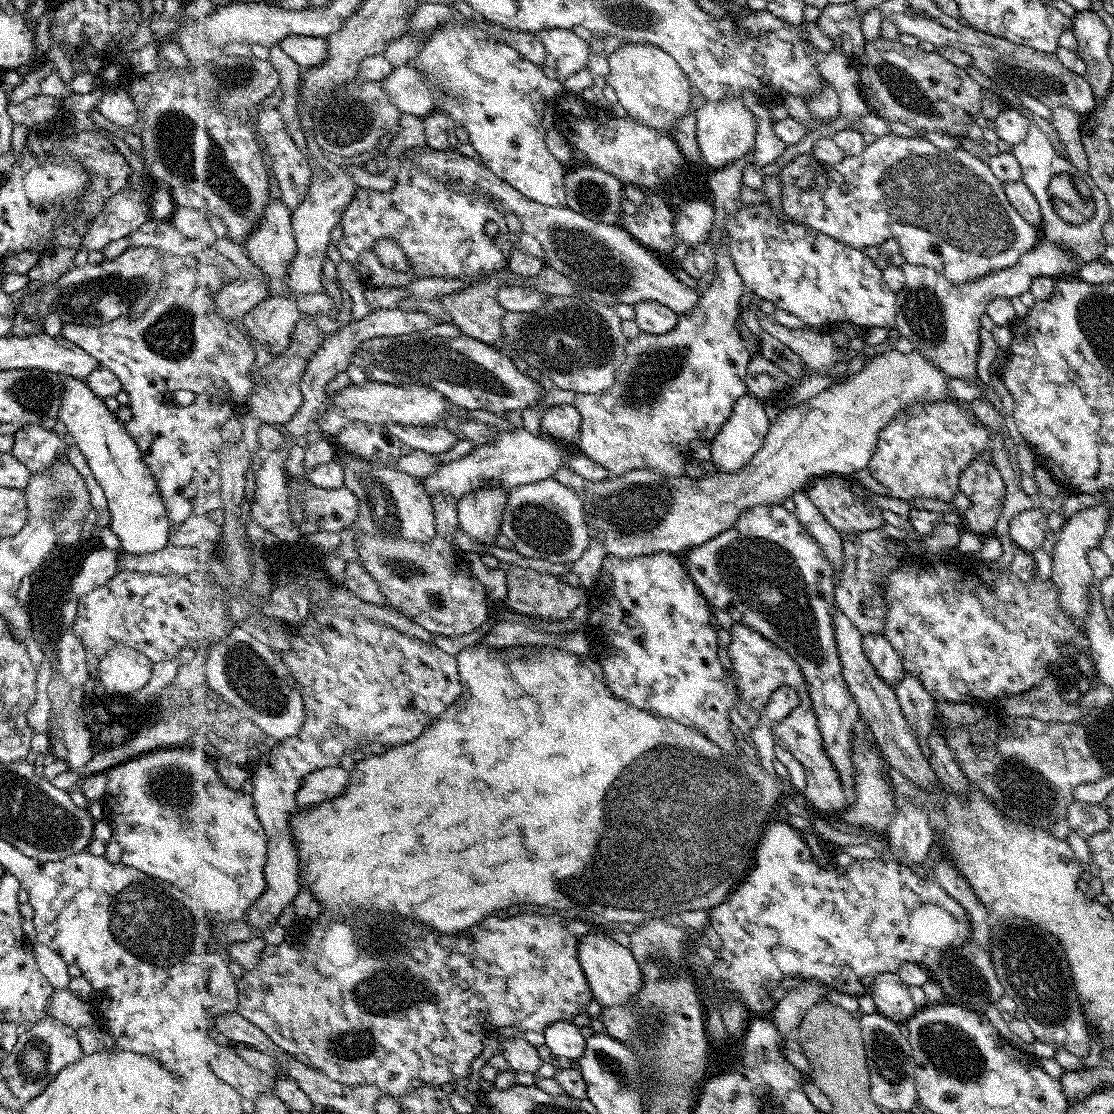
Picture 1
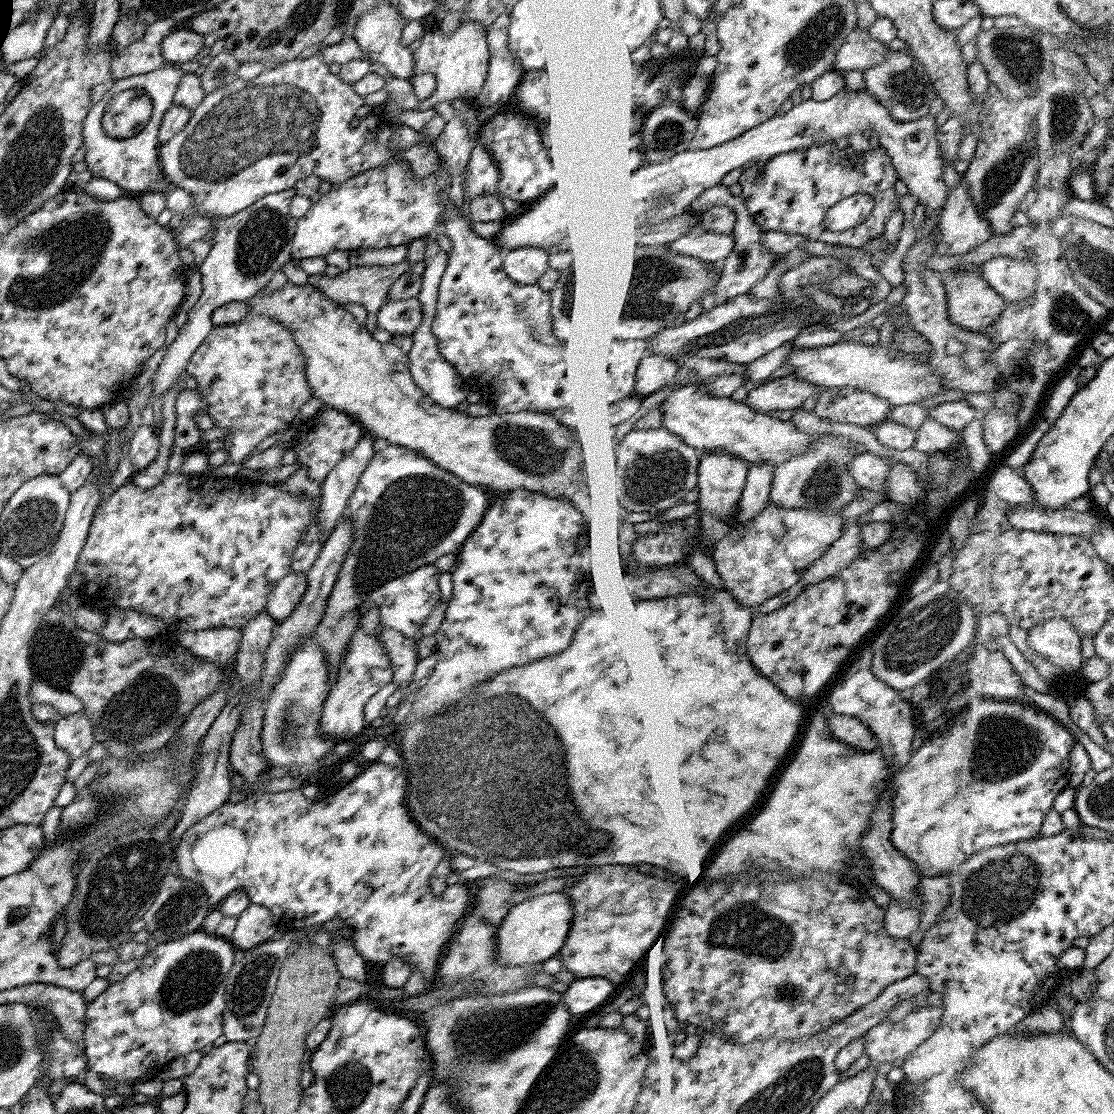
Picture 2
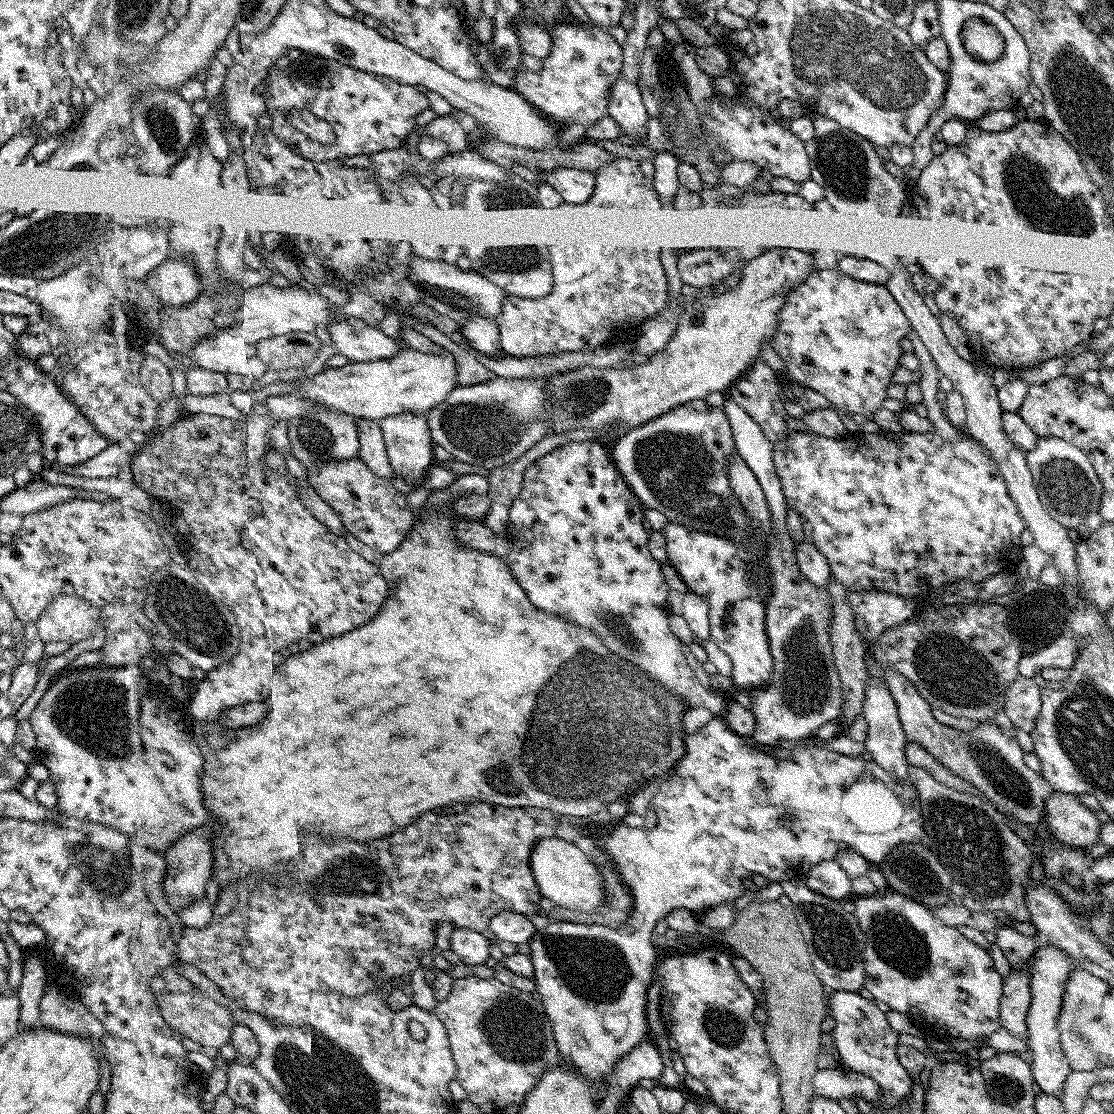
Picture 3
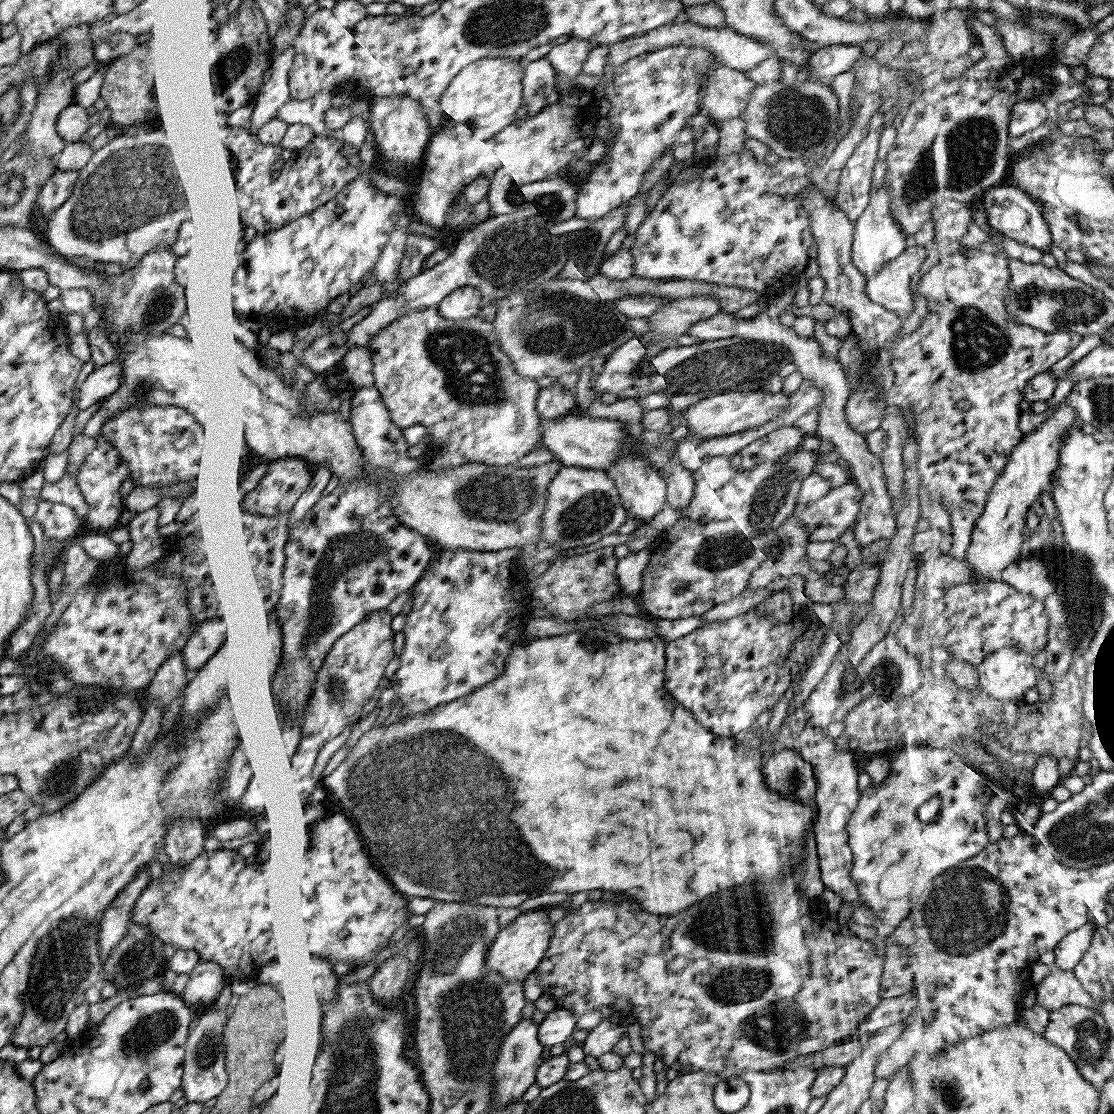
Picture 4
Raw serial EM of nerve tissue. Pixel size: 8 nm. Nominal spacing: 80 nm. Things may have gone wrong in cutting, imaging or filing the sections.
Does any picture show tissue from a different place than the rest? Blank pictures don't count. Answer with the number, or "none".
none

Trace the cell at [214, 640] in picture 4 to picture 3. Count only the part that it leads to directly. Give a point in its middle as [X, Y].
[813, 565]

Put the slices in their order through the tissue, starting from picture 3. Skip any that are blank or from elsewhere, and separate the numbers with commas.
3, 2, 1, 4

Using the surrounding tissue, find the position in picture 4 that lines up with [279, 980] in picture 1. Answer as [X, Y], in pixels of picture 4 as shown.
[839, 968]

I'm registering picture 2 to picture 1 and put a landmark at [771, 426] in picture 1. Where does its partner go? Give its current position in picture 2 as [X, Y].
[405, 363]

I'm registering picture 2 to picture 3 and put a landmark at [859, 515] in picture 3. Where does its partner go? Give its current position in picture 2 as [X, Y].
[236, 558]

